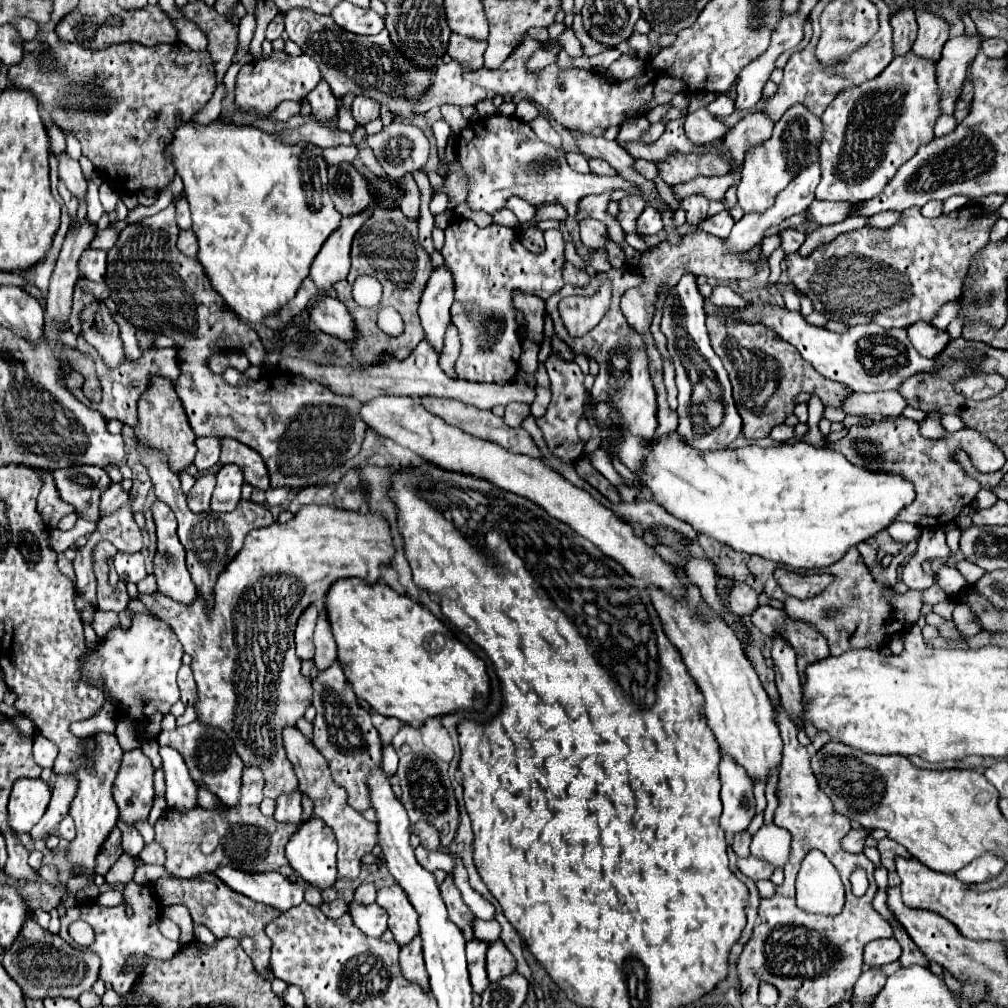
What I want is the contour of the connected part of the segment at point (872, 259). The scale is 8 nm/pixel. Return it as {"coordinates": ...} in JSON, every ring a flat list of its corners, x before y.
{"coordinates":[[966,206,934,220,924,218,918,208,910,208,890,228,862,226,836,236,828,244,820,244,808,256,800,256,798,252,788,254,788,274,792,284,808,294,814,308,826,312,830,320,848,322,850,326,874,322,882,328,908,328,918,320,930,322,946,302,962,296,962,280,968,272,970,258,988,244,990,226,996,218,996,212,986,212,980,206]]}

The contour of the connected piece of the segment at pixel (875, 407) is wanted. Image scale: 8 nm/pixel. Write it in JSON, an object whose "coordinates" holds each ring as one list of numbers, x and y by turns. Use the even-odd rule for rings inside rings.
{"coordinates":[[896,390,890,392,852,392,848,398,844,398,844,402,838,406,842,412,846,412,846,416,874,416,874,414,882,414,882,416,898,416,902,414,906,406,906,400,902,400,902,396]]}

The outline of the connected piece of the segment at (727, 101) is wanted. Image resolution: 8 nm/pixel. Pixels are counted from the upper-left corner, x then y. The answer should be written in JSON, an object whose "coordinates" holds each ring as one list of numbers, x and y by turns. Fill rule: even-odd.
{"coordinates":[[716,96,716,100,706,108,712,116,728,116,734,112,734,100,728,96]]}

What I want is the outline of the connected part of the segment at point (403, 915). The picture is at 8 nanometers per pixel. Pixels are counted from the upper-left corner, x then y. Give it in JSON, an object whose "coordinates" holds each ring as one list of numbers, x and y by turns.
{"coordinates":[[398,884,380,888,376,904,388,912,390,916,388,928,392,930,396,942,400,946,408,944,418,932,418,914,414,912,414,906,406,900,406,894,402,892,402,888,398,888]]}

